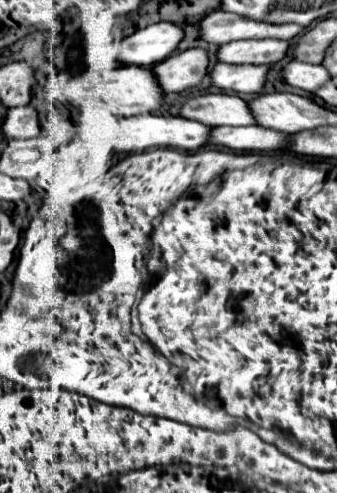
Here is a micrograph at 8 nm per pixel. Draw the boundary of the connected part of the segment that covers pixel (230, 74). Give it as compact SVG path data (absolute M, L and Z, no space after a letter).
M223 65L213 67L213 87L235 93L263 93L271 65Z

